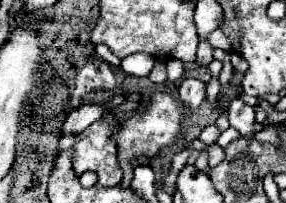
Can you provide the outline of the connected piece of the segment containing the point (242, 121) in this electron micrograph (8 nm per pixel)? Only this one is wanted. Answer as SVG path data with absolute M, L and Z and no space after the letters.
M240 98L232 100L230 108L228 108L228 120L230 120L230 126L236 128L242 138L250 140L254 138L254 124L256 124L256 118L254 118L254 108L244 104Z

